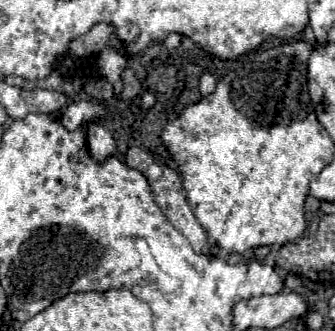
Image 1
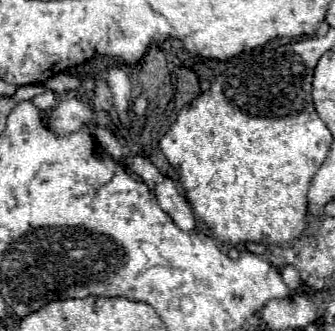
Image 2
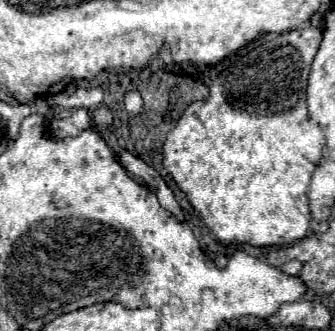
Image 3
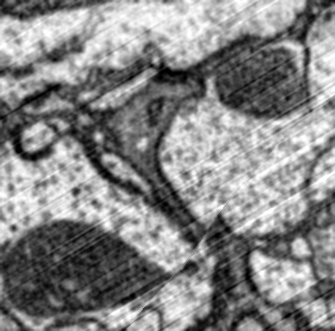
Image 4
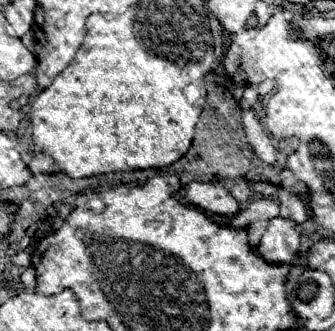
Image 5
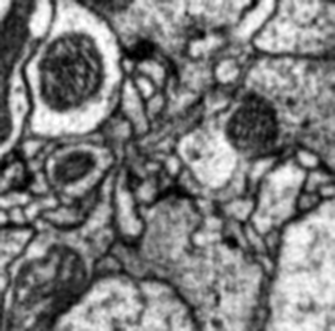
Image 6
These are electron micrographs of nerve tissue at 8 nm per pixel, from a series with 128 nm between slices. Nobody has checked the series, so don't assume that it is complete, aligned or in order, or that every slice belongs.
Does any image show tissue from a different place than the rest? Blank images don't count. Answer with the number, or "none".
6

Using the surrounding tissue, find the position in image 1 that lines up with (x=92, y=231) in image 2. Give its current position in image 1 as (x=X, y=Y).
(x=97, y=226)

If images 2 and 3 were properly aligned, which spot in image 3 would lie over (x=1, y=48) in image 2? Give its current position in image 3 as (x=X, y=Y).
(x=6, y=57)

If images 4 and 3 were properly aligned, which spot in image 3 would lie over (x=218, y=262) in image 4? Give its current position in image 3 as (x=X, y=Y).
(x=207, y=272)

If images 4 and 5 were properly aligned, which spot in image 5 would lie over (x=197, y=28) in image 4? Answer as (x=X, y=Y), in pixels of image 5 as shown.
(x=249, y=40)

